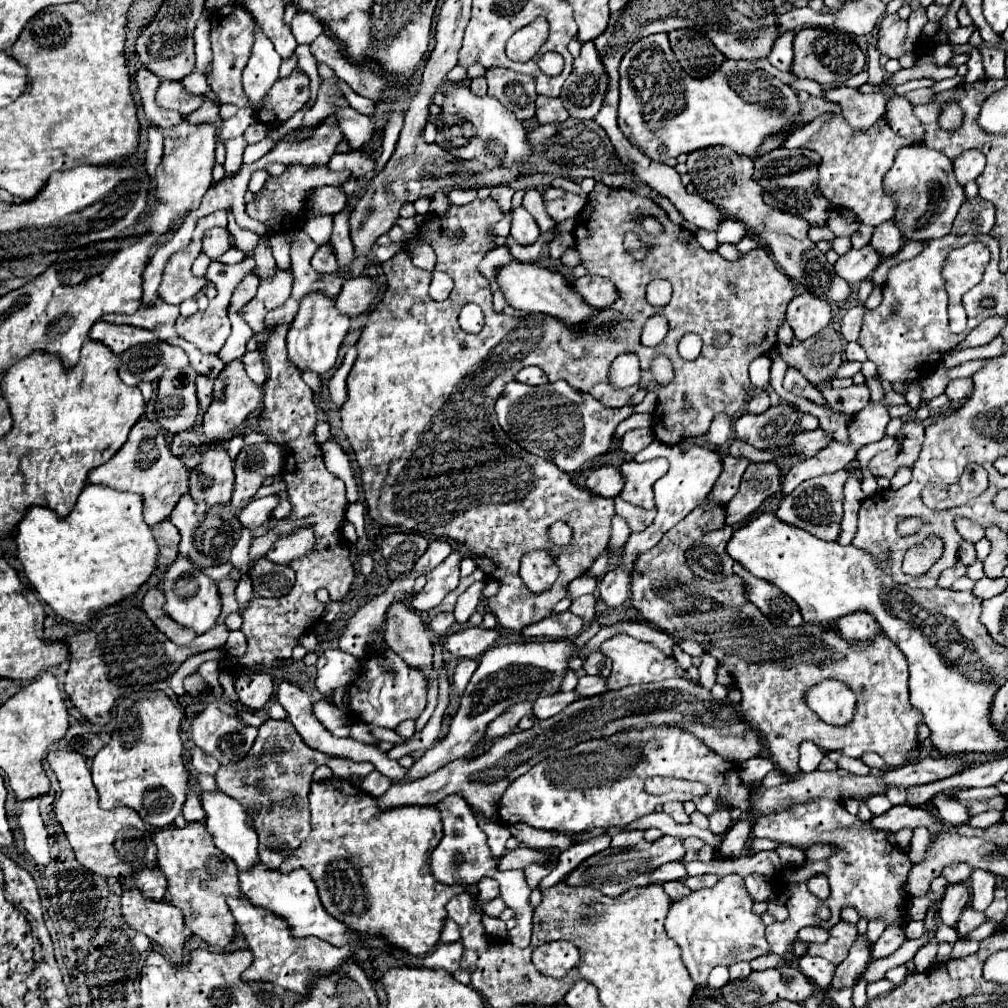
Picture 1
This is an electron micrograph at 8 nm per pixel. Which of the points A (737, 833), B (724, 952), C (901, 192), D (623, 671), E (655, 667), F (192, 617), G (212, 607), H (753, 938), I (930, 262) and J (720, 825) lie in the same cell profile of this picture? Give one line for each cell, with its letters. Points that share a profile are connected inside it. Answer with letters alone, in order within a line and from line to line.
A
B H
C
D E
F G
I
J

